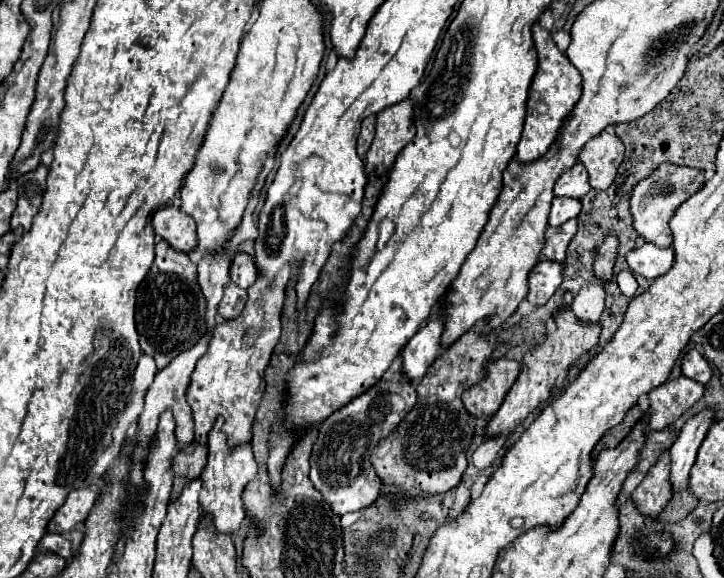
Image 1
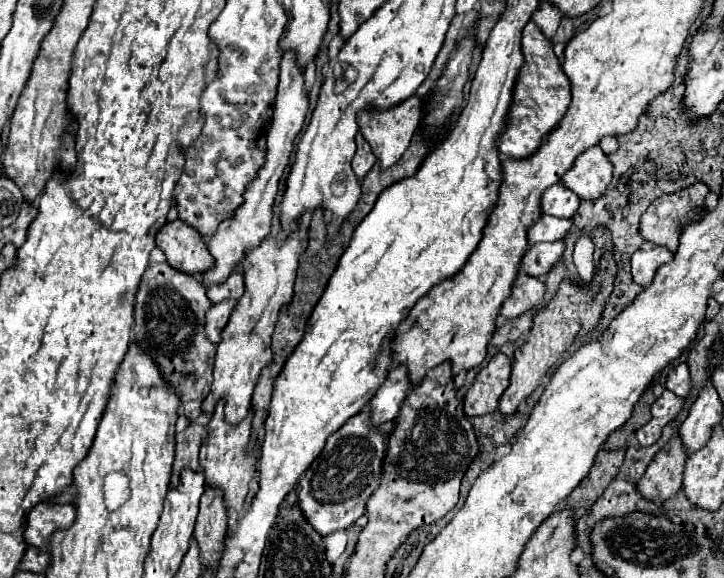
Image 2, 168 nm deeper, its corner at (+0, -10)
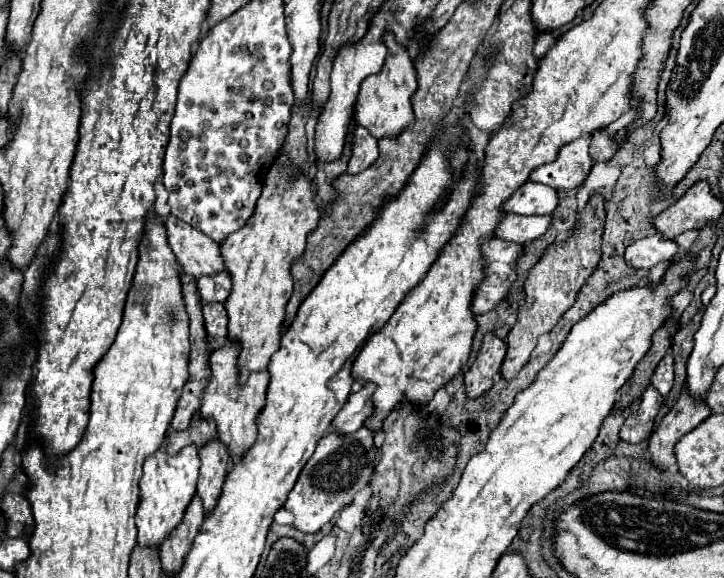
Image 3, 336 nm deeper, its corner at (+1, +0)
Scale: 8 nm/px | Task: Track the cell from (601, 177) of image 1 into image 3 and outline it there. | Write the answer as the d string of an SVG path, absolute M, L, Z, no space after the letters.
M582 136L570 144L566 144L558 158L550 164L536 168L530 180L548 184L556 190L570 190L578 188L592 170L592 156L590 156L590 136Z

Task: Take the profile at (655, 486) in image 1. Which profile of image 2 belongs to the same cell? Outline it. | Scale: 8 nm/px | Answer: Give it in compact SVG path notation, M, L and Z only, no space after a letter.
M673 436L647 466L643 478L637 482L637 490L657 504L675 496L683 484L685 458L687 454L681 438Z

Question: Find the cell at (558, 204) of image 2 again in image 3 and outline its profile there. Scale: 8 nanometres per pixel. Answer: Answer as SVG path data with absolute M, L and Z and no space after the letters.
M526 182L504 202L504 212L514 214L552 214L558 206L558 190L540 182Z

